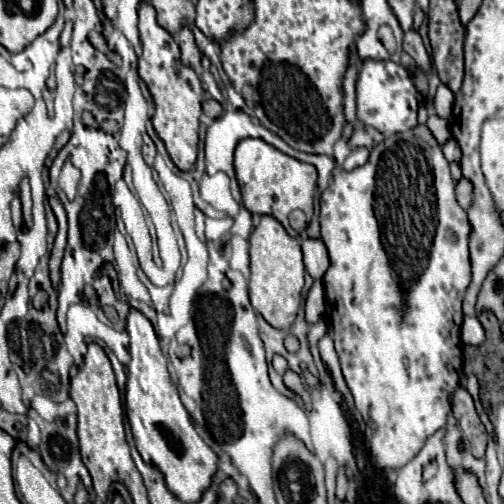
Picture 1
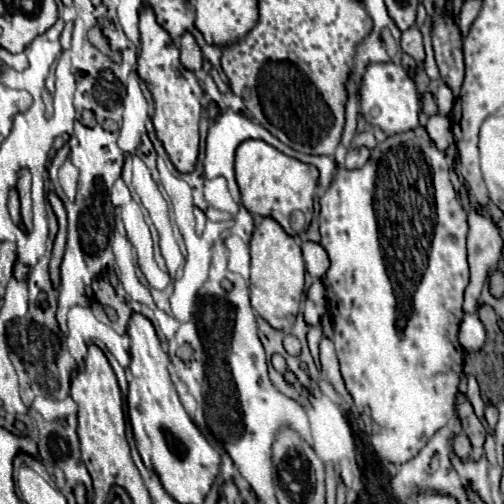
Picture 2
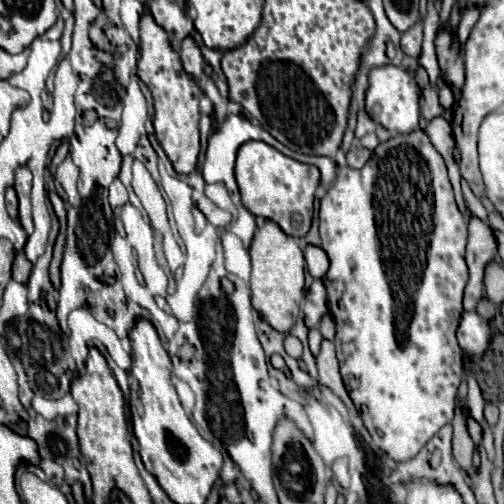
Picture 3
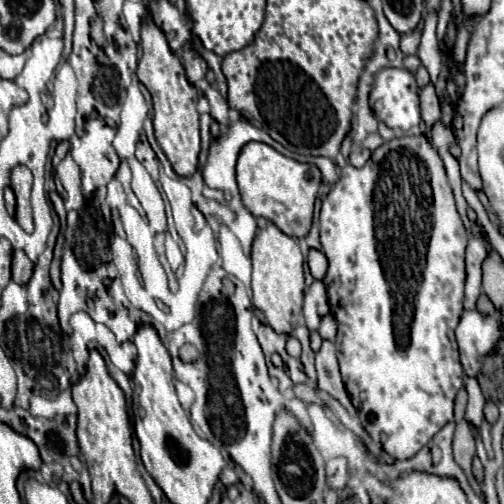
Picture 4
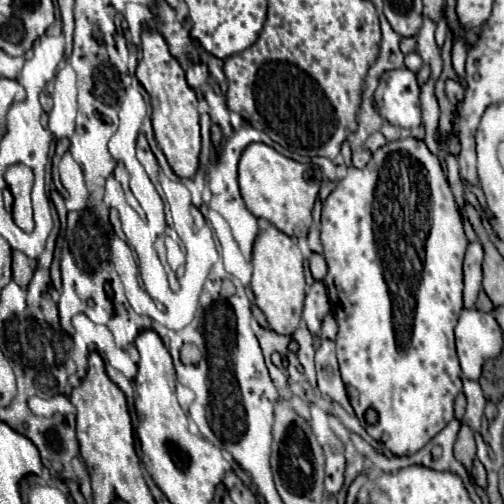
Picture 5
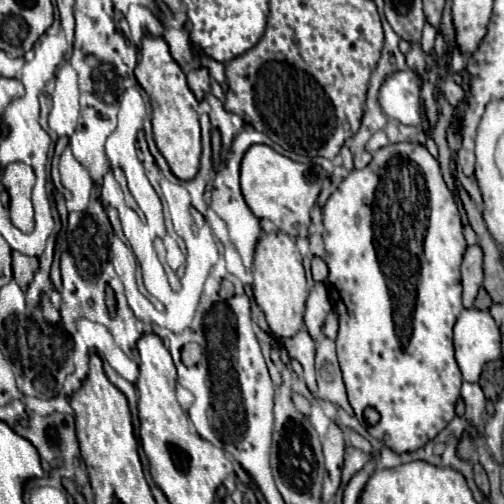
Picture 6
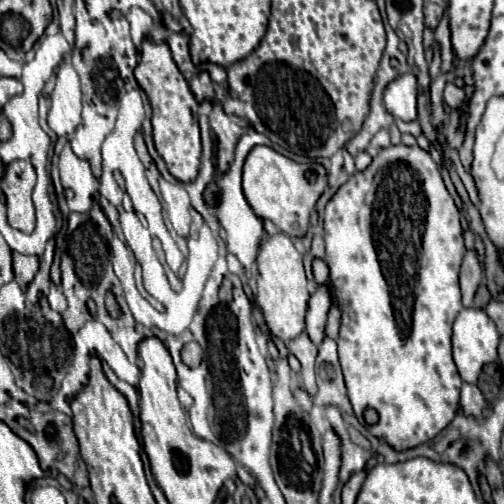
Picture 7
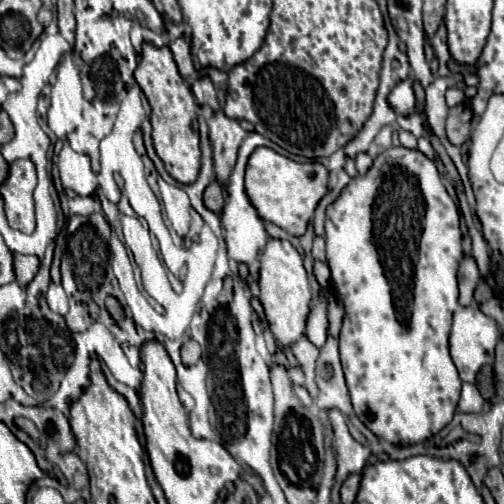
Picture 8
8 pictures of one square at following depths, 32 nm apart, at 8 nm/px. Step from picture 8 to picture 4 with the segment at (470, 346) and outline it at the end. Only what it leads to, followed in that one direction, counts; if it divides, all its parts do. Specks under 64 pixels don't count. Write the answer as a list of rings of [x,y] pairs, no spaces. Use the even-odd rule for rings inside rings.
[[[464,310],[456,328],[460,360],[468,376],[476,376],[480,360],[496,350],[500,340],[500,326],[494,316],[482,316],[476,310]]]

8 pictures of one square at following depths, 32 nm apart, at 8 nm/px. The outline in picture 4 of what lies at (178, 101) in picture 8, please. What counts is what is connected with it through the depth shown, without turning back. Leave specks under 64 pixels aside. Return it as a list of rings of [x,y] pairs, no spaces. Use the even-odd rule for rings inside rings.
[[[148,16],[142,22],[142,58],[138,60],[138,80],[150,90],[152,94],[152,106],[154,106],[154,130],[156,140],[164,154],[168,156],[174,172],[178,176],[192,176],[198,166],[198,154],[200,154],[200,128],[198,128],[198,98],[200,92],[194,84],[188,82],[184,66],[168,46],[168,40],[164,32],[154,24],[154,20]]]

